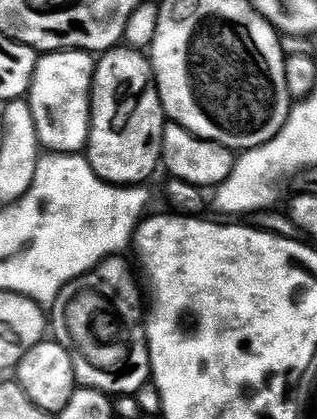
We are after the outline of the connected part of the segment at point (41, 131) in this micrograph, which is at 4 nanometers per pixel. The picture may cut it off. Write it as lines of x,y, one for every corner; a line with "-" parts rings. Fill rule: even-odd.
45,53
36,60
35,74
29,90
29,104
36,135
42,148
52,153
75,153
75,147
61,147
61,133
65,129
65,119
69,121
71,117
79,117
79,115
85,115
85,131
91,131
91,77
89,71
95,71
95,63
89,63
88,58
87,69
83,71
81,65
77,65
75,59
71,59
71,55
62,55
62,57
69,57
69,59
55,59
55,53
-
69,65
71,67
75,65
75,75
69,75

